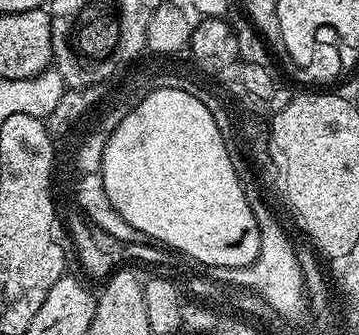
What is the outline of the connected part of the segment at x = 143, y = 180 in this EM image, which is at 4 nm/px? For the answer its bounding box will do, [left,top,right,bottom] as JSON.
[99,87,257,267]

